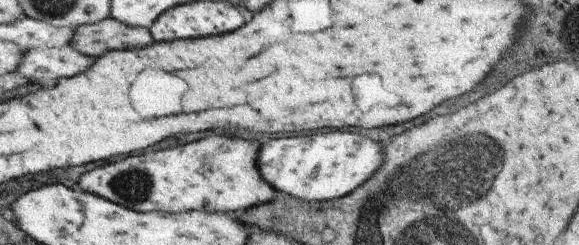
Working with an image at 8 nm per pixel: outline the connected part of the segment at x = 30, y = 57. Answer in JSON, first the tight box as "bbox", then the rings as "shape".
{"bbox":[16,46,96,87],"shape":[[[72,46],[27,50],[16,72],[38,81],[42,87],[52,87],[62,77],[74,77],[92,67],[96,57],[86,57]]]}

